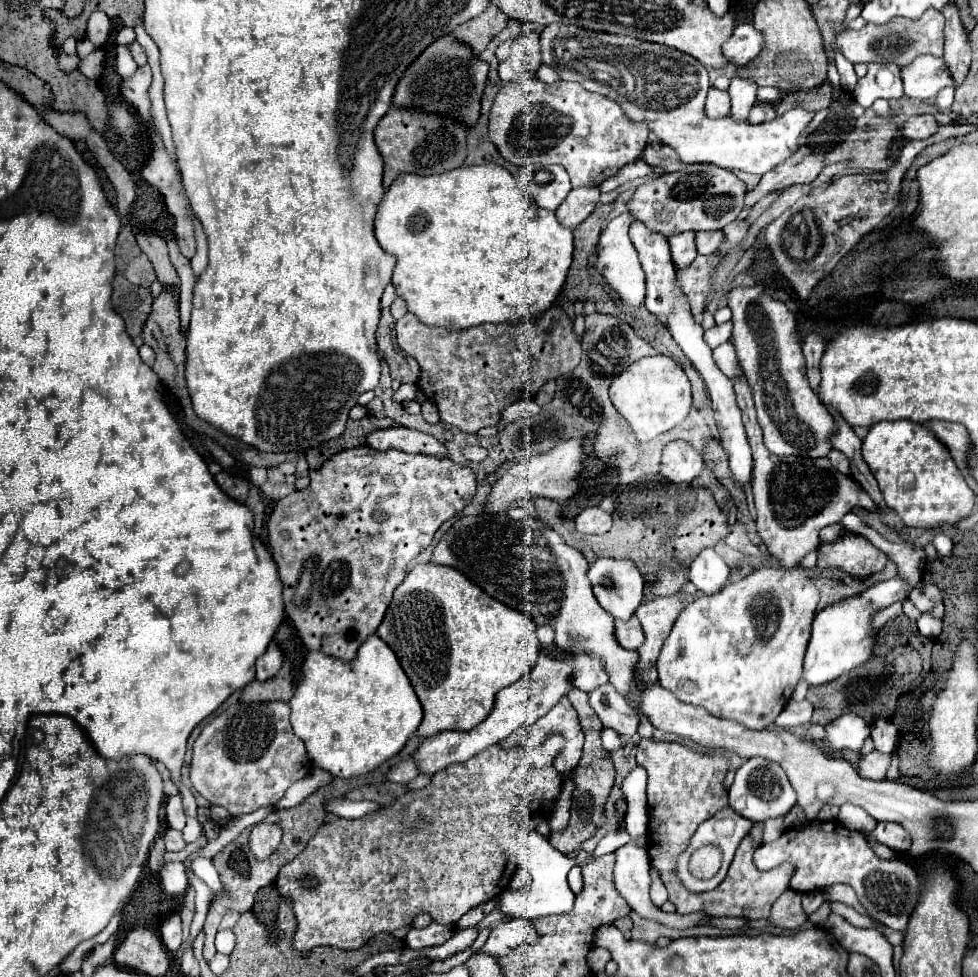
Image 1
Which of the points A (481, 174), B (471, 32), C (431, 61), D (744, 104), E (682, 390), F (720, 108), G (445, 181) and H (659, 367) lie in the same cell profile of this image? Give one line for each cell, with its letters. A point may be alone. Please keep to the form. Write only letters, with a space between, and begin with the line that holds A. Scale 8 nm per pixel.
A G
B
C
D
E H
F

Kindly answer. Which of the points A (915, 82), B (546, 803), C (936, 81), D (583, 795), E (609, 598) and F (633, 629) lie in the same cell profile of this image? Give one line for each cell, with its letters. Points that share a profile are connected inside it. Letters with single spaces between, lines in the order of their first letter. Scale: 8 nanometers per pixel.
A C
B
D
E
F

